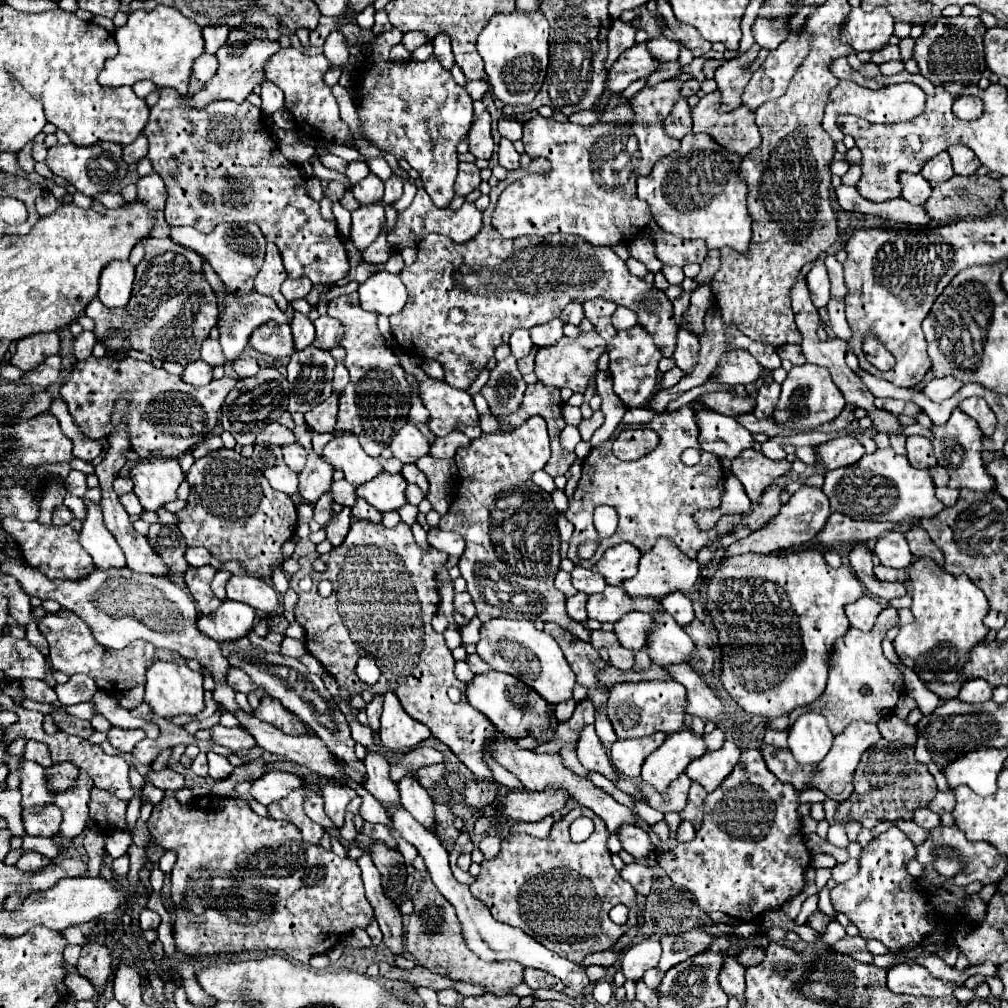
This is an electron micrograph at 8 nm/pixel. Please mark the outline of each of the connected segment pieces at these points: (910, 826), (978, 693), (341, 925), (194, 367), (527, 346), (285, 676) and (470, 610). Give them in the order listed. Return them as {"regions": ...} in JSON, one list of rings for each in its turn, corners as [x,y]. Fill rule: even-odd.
{"regions":[[[[897,820],[895,826],[901,828],[915,846],[917,846],[917,844],[923,844],[923,842],[929,838],[929,832],[927,832],[925,828],[921,828],[921,826],[917,826],[913,820]]],[[[967,680],[967,684],[963,684],[961,692],[959,692],[959,700],[961,702],[969,702],[969,704],[975,704],[975,702],[985,702],[991,698],[991,686],[985,682],[985,680]]],[[[165,796],[157,806],[153,806],[153,814],[147,822],[147,828],[151,832],[153,844],[173,850],[177,854],[177,862],[171,872],[171,900],[175,904],[175,944],[177,950],[183,952],[187,958],[203,958],[203,956],[219,956],[219,954],[241,954],[241,952],[269,952],[269,954],[287,954],[289,958],[309,966],[309,960],[315,954],[327,954],[343,934],[353,932],[355,928],[367,928],[371,918],[373,918],[373,908],[365,898],[363,892],[363,880],[361,880],[361,870],[357,866],[357,860],[353,858],[339,858],[331,850],[325,850],[321,846],[309,844],[301,838],[299,830],[291,822],[283,820],[273,820],[269,816],[261,818],[257,816],[243,798],[223,798],[223,796],[201,796],[197,802],[189,804],[179,804],[175,796]]],[[[195,360],[195,362],[185,366],[181,380],[187,382],[187,384],[193,384],[193,386],[205,386],[213,380],[213,370],[203,360]]],[[[517,328],[513,334],[511,334],[511,354],[519,360],[519,358],[525,358],[533,348],[533,342],[531,342],[531,336],[529,336],[529,330],[523,330],[523,328]]],[[[247,636],[241,640],[229,640],[229,642],[219,642],[219,648],[223,656],[229,660],[229,666],[241,668],[245,674],[253,678],[253,682],[265,690],[269,696],[277,698],[287,710],[291,710],[295,716],[299,716],[329,748],[329,752],[337,758],[341,758],[345,764],[351,768],[357,768],[365,776],[365,764],[357,760],[355,756],[355,740],[351,738],[349,724],[339,710],[339,706],[333,702],[333,696],[327,692],[323,680],[319,676],[313,676],[297,658],[289,658],[283,654],[271,654],[265,652],[263,648],[257,648],[249,642]]],[[[461,592],[461,594],[455,594],[455,598],[453,598],[453,606],[455,606],[455,610],[457,612],[461,612],[465,618],[473,618],[477,612],[475,612],[475,606],[473,606],[473,600],[471,600],[471,596],[467,594],[467,592]]]]}

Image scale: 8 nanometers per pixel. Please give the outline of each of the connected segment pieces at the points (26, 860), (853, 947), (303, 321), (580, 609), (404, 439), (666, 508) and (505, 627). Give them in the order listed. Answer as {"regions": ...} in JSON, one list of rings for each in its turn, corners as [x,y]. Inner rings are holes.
{"regions":[[[[25,852],[25,854],[19,858],[17,868],[21,868],[21,870],[39,870],[39,868],[43,868],[43,866],[49,864],[49,862],[51,862],[51,860],[49,860],[47,856],[43,856],[43,854]]],[[[845,936],[843,940],[835,942],[831,948],[839,954],[847,954],[859,962],[865,962],[865,964],[871,964],[871,960],[873,960],[873,954],[867,950],[867,942],[861,936],[855,936],[855,938]]],[[[295,312],[293,322],[291,322],[291,330],[293,330],[295,350],[303,350],[309,344],[313,344],[313,340],[315,340],[315,326],[311,324],[311,320],[305,314]]],[[[581,592],[575,594],[575,596],[571,596],[571,598],[567,598],[567,614],[569,614],[573,620],[585,622],[585,620],[587,620],[585,604],[587,604],[587,596],[581,594]]],[[[403,426],[401,432],[397,432],[393,442],[389,444],[389,448],[393,456],[403,464],[413,464],[421,456],[429,454],[429,442],[415,426]]],[[[681,406],[671,414],[659,414],[647,426],[651,426],[651,430],[659,434],[661,442],[651,454],[643,456],[641,460],[623,462],[615,458],[611,452],[613,438],[601,446],[593,446],[589,456],[583,460],[581,480],[569,500],[569,510],[565,512],[565,518],[569,518],[575,526],[575,532],[569,540],[569,560],[575,566],[593,568],[607,548],[613,548],[621,542],[629,542],[637,550],[649,552],[659,536],[671,538],[679,546],[679,550],[683,550],[689,558],[695,558],[697,552],[707,544],[707,540],[713,540],[723,532],[731,532],[741,522],[739,514],[725,514],[721,516],[717,526],[707,532],[701,532],[693,522],[695,510],[717,508],[717,504],[721,504],[721,496],[725,494],[725,472],[719,464],[719,458],[709,452],[701,452],[701,462],[697,466],[685,466],[681,462],[683,450],[699,448],[697,424],[691,406]],[[601,504],[613,506],[617,510],[619,526],[611,538],[599,540],[599,548],[591,560],[579,560],[577,546],[587,540],[597,540],[593,510]]],[[[505,618],[489,620],[485,626],[481,626],[481,640],[477,644],[477,654],[493,670],[517,676],[521,682],[537,690],[539,696],[553,706],[573,698],[573,686],[577,684],[577,680],[559,644],[553,640],[553,636],[537,630],[527,620],[505,620]]]]}

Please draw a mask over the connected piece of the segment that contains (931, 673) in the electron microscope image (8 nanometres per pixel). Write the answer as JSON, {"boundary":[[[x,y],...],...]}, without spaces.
{"boundary":[[[917,558],[909,566],[907,574],[913,584],[911,612],[915,620],[901,626],[893,642],[895,652],[907,654],[917,662],[919,678],[923,682],[955,682],[959,678],[959,670],[969,660],[969,650],[989,632],[983,624],[983,616],[989,612],[989,602],[965,574],[951,576],[931,558]]]}

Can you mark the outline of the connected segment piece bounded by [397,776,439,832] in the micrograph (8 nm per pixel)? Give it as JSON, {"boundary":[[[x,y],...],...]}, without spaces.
{"boundary":[[[405,776],[397,786],[403,796],[403,808],[409,810],[413,818],[419,820],[419,824],[425,824],[425,828],[433,832],[439,822],[435,818],[435,802],[429,796],[429,792],[421,784],[411,780],[411,776]]]}

